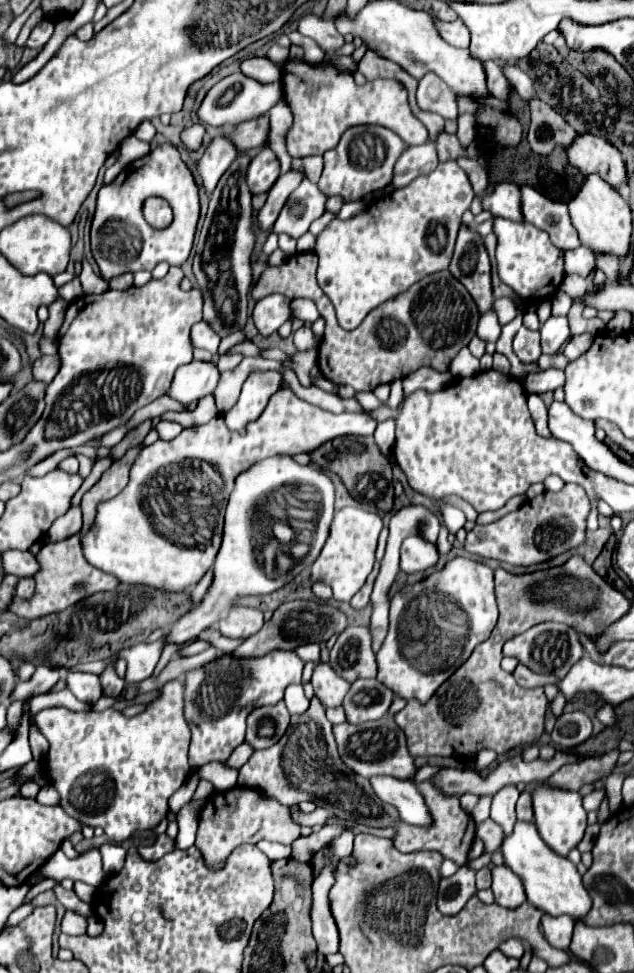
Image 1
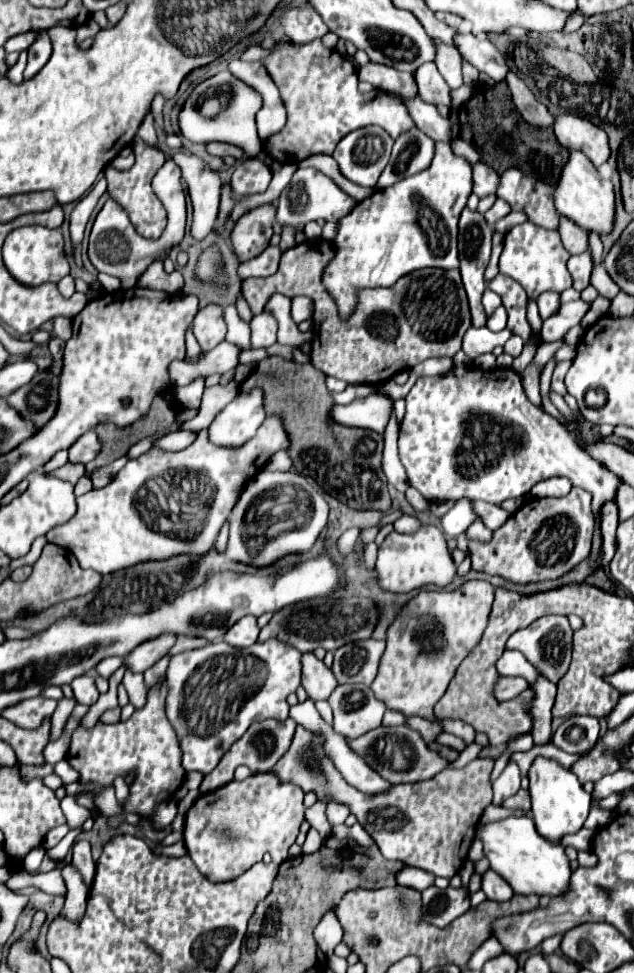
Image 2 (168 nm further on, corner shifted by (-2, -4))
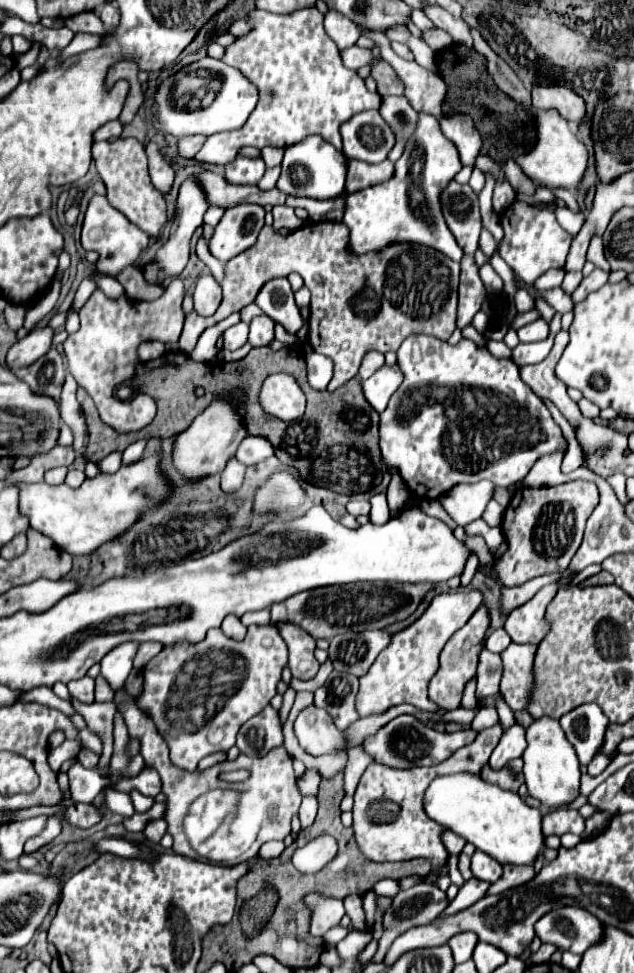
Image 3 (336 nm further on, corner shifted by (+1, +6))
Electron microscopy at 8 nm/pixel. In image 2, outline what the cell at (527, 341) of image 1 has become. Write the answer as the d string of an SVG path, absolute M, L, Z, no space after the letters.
M514 334L514 336L504 344L504 352L510 354L510 356L514 356L514 358L520 356L522 348L524 348L524 340L522 340L518 334Z

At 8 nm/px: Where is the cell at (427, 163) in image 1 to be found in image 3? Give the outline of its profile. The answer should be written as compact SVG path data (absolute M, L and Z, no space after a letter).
M381 96L381 106L379 106L381 116L389 126L393 126L397 134L397 144L389 154L391 162L397 162L403 154L405 140L413 134L415 122L417 122L417 112L411 108L409 100L405 96Z

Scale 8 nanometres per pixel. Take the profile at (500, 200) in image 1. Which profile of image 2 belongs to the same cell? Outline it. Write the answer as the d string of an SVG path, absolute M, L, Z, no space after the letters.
M478 162L474 168L474 188L472 192L478 196L478 198L486 198L490 194L496 196L496 190L498 190L498 184L500 184L500 176L486 164Z

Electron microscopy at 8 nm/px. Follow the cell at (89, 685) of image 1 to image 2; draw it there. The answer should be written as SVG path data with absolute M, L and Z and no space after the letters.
M90 672L84 674L84 676L74 678L70 686L72 686L72 690L74 690L74 696L76 696L78 704L92 706L92 704L98 700L98 696L100 696L100 692L98 692L96 686L94 686L94 676L92 676Z

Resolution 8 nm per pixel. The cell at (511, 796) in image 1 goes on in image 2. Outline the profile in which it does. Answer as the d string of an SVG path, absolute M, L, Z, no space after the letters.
M508 764L504 768L504 772L500 774L500 778L494 782L494 806L502 806L502 802L510 796L514 796L520 790L520 770L516 764Z

